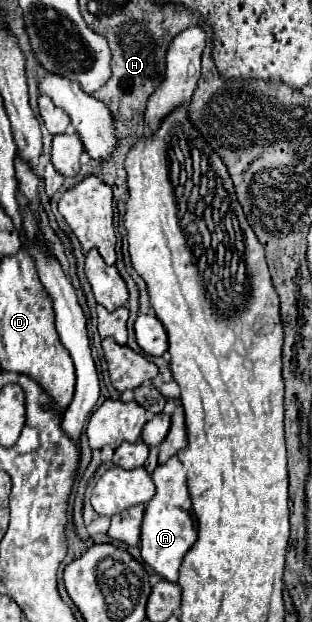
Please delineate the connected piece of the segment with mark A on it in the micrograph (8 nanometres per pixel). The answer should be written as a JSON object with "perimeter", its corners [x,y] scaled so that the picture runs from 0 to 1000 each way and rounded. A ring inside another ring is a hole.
{"perimeter":[[[551,735],[551,741],[538,741],[532,748],[500,751],[487,770],[500,780],[500,796],[481,802],[481,809],[468,809],[462,838],[449,850],[449,892],[455,902],[519,931],[545,937],[571,937],[571,915],[583,908],[583,899],[635,867],[603,777],[596,777],[596,754],[571,741],[571,735]]]}

